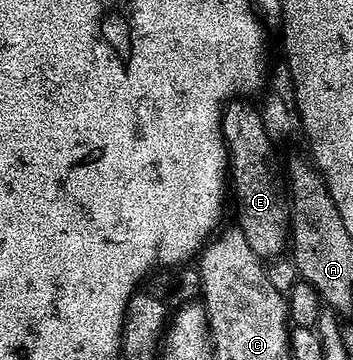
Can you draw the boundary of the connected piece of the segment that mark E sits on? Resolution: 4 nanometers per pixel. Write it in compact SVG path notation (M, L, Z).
M244 99L229 100L220 119L228 151L230 193L236 199L234 221L256 256L274 259L285 252L290 237L290 203L281 170L279 173L276 169L275 146L264 129L259 110L248 103L251 102Z

